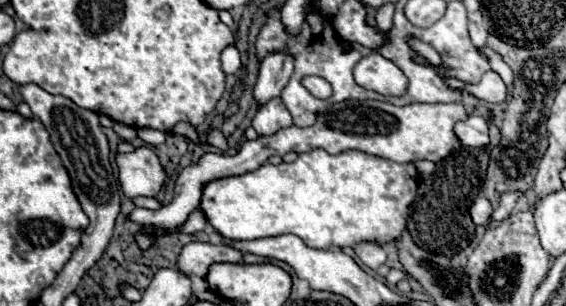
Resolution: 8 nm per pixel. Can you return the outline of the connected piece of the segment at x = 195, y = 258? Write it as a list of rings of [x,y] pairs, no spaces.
[[[191,242],[183,246],[181,256],[177,260],[177,268],[185,276],[205,276],[207,268],[215,262],[239,262],[241,252],[227,244],[203,244]]]

